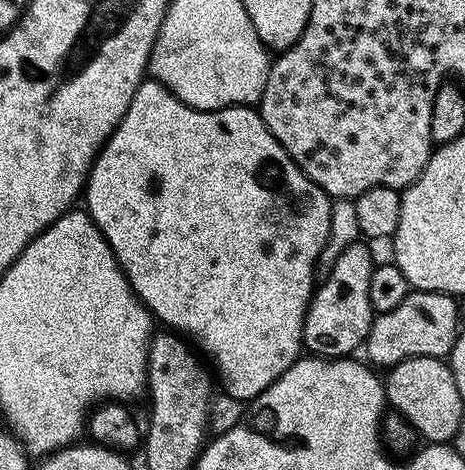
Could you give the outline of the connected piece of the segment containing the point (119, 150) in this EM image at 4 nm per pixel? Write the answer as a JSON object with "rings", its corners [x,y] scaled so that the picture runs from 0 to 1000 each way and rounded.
{"rings":[[[312,170],[312,172],[305,172],[305,179],[303,179],[303,183],[301,183],[301,187],[299,187],[299,189],[297,189],[297,191],[295,191],[295,194],[292,194],[292,196],[290,196],[290,204],[288,204],[288,206],[286,206],[286,211],[284,211],[284,213],[282,213],[282,221],[280,221],[280,223],[277,223],[277,228],[275,228],[275,230],[273,230],[273,238],[271,238],[271,240],[269,240],[269,245],[267,245],[267,247],[265,247],[265,255],[262,255],[262,257],[260,257],[260,262],[256,262],[256,266],[252,266],[252,270],[247,270],[247,272],[245,272],[245,274],[243,274],[243,287],[239,287],[239,289],[237,289],[237,294],[234,294],[234,296],[230,296],[230,300],[228,300],[228,302],[226,302],[226,313],[224,313],[224,315],[219,315],[219,317],[217,317],[217,321],[213,321],[213,323],[211,323],[211,326],[209,326],[209,338],[206,338],[206,340],[202,340],[202,343],[200,343],[200,355],[198,355],[198,357],[196,357],[196,360],[191,360],[191,385],[189,385],[189,387],[185,387],[185,389],[183,389],[183,400],[181,400],[181,406],[178,406],[178,438],[181,438],[181,445],[183,445],[183,447],[185,447],[185,449],[187,449],[187,453],[189,453],[189,455],[191,455],[191,457],[196,457],[196,462],[200,462],[200,474],[202,474],[202,477],[206,477],[206,481],[209,481],[209,483],[211,483],[211,485],[213,485],[213,494],[222,494],[222,502],[224,502],[224,504],[226,504],[226,509],[228,509],[228,511],[230,511],[230,519],[232,519],[232,521],[234,521],[234,526],[237,526],[237,528],[239,528],[239,536],[241,536],[241,538],[243,538],[243,540],[245,540],[245,543],[247,543],[247,545],[249,545],[249,549],[252,549],[252,560],[256,560],[256,562],[258,562],[258,566],[260,566],[260,574],[262,574],[262,579],[267,579],[267,581],[269,581],[269,585],[271,585],[271,587],[273,587],[273,596],[275,596],[275,598],[277,598],[277,602],[280,602],[280,604],[282,604],[282,613],[284,613],[284,615],[286,615],[286,617],[288,617],[288,621],[290,621],[290,623],[295,623],[295,632],[297,632],[297,634],[301,634],[301,638],[303,638],[303,643],[305,643],[305,647],[308,647],[308,649],[312,649],[312,653],[316,653],[316,657],[318,657],[318,660],[323,660],[323,664],[325,664],[325,666],[327,666],[327,670],[329,670],[329,674],[331,674],[331,679],[335,679],[335,683],[338,683],[338,685],[340,685],[340,687],[346,687],[346,685],[357,685],[357,689],[359,689],[359,691],[363,691],[363,694],[357,694],[357,696],[361,696],[361,700],[363,700],[363,702],[366,702],[366,704],[372,704],[372,706],[378,706],[378,709],[381,709],[381,711],[383,711],[383,713],[389,713],[389,715],[396,715],[396,717],[398,717],[398,719],[400,719],[400,721],[404,721],[404,726],[406,726],[406,728],[409,728],[409,730],[413,730],[413,734],[415,734],[415,736],[417,736],[417,738],[422,738],[422,743],[424,743],[424,745],[426,745],[426,747],[430,747],[430,751],[432,751],[432,753],[434,753],[434,755],[439,755],[439,760],[441,760],[441,762],[443,762],[443,764],[447,764],[447,768],[449,768],[449,770],[452,770],[452,772],[454,772],[454,779],[456,779],[456,770],[454,770],[454,768],[458,768],[458,779],[460,779],[460,781],[458,781],[458,779],[456,779],[456,785],[458,785],[458,787],[460,787],[460,789],[462,789],[462,796],[465,796],[465,787],[462,787],[462,785],[467,785],[467,796],[469,796],[469,800],[471,800],[471,802],[475,802],[475,813],[477,813],[477,817],[480,817],[480,819],[484,819],[484,821],[477,821],[477,823],[480,823],[480,830],[482,830],[482,836],[488,836],[488,838],[492,838],[492,840],[495,840],[495,843],[497,843],[497,845],[499,845],[499,847],[512,847],[512,851],[514,851],[514,853],[516,853],[516,855],[520,855],[520,860],[527,860],[527,857],[533,857],[533,855],[535,855],[535,853],[538,853],[538,851],[542,851],[542,849],[548,849],[548,847],[555,847],[555,843],[559,843],[559,838],[561,838],[561,836],[563,836],[563,834],[568,834],[568,832],[570,832],[570,828],[574,828],[574,826],[576,826],[576,823],[578,823],[578,819],[581,819],[581,817],[583,817],[583,815],[585,815],[585,813],[589,813],[589,811],[591,811],[591,809],[600,809],[600,800],[609,800],[609,791],[617,791],[617,783],[626,783],[626,774],[634,774],[634,772],[637,772],[637,770],[639,770],[639,764],[641,764],[641,762],[645,762],[645,760],[649,760],[649,753],[652,753],[652,721],[654,721],[654,715],[656,715],[656,666],[658,666],[658,664],[662,664],[662,662],[665,662],[665,638],[667,638],[667,634],[671,634],[671,632],[673,632],[673,628],[675,628],[675,623],[677,623],[677,598],[675,598],[675,600],[673,600],[673,572],[677,572],[677,574],[682,574],[682,572],[684,572],[684,566],[686,566],[686,564],[684,564],[684,549],[686,549],[686,545],[688,545],[688,540],[690,540],[690,538],[692,538],[692,536],[695,536],[695,532],[697,532],[697,523],[699,523],[699,521],[701,521],[701,519],[703,519],[703,515],[705,515],[705,498],[708,498],[708,496],[710,496],[710,494],[712,494],[712,455],[714,455],[714,438],[716,438],[716,432],[714,432],[714,428],[712,428],[712,423],[710,423],[710,419],[708,419],[708,415],[703,415],[703,413],[699,413],[699,411],[697,411],[697,409],[695,409],[695,400],[686,400],[686,398],[684,398],[684,396],[682,396],[682,394],[680,394],[680,391],[677,391],[677,389],[673,389],[673,387],[671,387],[671,385],[669,385],[669,381],[665,381],[665,377],[662,377],[662,374],[658,374],[658,372],[656,372],[656,370],[654,370],[654,366],[649,366],[649,364],[647,364],[647,360],[645,360],[645,357],[641,357],[641,355],[639,355],[639,351],[637,351],[637,349],[634,349],[634,340],[626,340],[626,332],[624,332],[624,330],[622,330],[622,326],[617,326],[617,321],[615,321],[615,319],[613,319],[613,317],[609,317],[609,313],[606,313],[606,311],[604,311],[604,309],[602,309],[602,306],[600,306],[600,298],[591,298],[591,289],[583,289],[583,281],[581,281],[581,279],[578,279],[578,274],[576,274],[576,272],[574,272],[574,264],[572,264],[572,262],[570,262],[570,257],[566,257],[566,253],[561,253],[561,245],[559,245],[559,240],[555,240],[555,236],[553,236],[553,234],[551,234],[551,232],[546,232],[546,228],[542,228],[542,226],[490,226],[490,228],[488,228],[488,230],[480,230],[480,232],[477,232],[477,234],[422,234],[422,232],[419,232],[419,230],[411,230],[411,228],[409,228],[409,226],[404,226],[404,223],[402,223],[402,221],[394,221],[394,219],[391,219],[391,217],[387,217],[387,215],[385,215],[385,211],[381,211],[381,206],[378,206],[378,204],[374,204],[374,200],[370,200],[370,198],[368,198],[368,196],[366,196],[366,194],[363,194],[363,189],[361,189],[361,187],[359,187],[359,185],[355,185],[355,183],[351,183],[351,181],[346,181],[346,177],[344,177],[344,174],[340,174],[340,172],[335,172],[335,170]]]}

